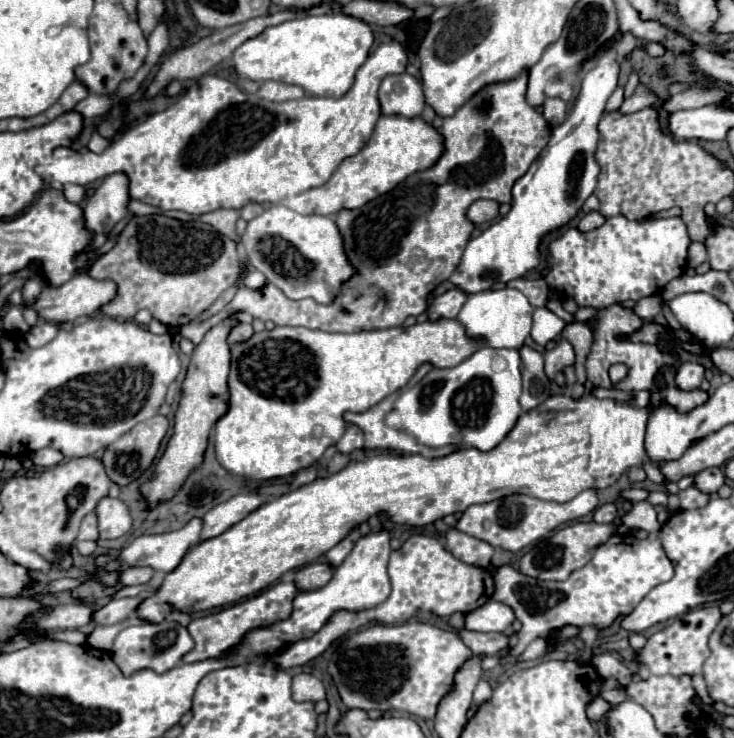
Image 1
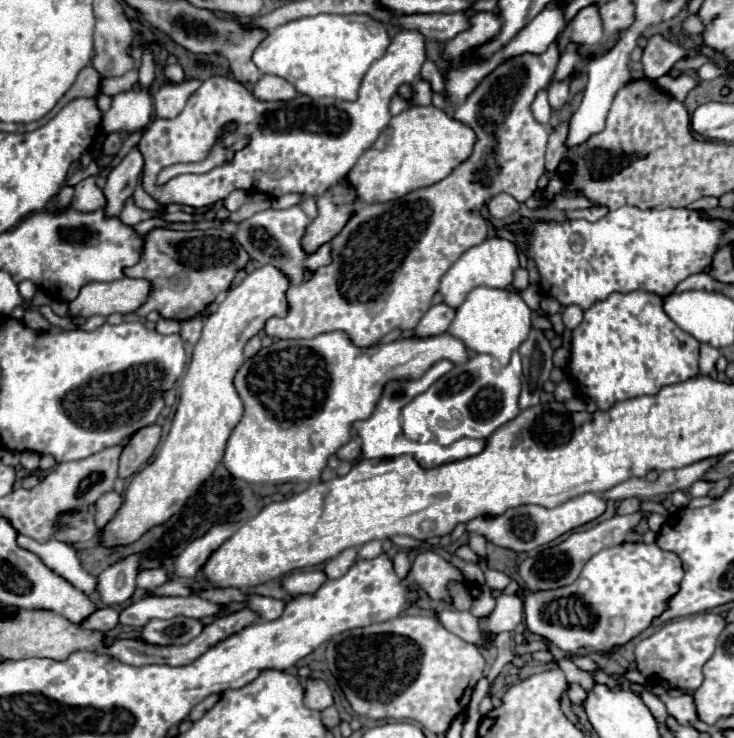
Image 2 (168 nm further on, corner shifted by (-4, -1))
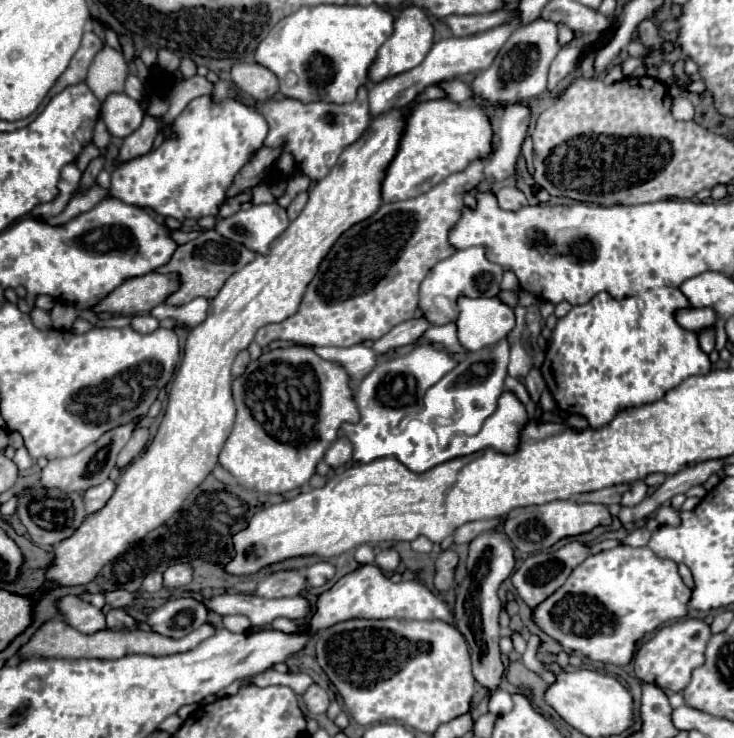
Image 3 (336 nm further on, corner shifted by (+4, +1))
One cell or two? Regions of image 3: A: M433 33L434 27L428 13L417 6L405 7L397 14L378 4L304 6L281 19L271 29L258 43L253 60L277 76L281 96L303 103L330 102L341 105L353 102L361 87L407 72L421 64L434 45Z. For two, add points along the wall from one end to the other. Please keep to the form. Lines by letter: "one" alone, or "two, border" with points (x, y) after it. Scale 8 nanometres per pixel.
A: two, border (396, 14), (392, 32), (378, 48), (376, 58), (368, 69), (370, 82)

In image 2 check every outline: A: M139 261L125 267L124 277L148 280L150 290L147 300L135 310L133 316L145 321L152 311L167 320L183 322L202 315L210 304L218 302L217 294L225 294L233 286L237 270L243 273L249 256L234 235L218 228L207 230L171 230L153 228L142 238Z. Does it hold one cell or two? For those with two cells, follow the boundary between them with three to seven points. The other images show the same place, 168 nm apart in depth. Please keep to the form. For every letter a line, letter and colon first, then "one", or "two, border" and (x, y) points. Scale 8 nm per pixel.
A: one

